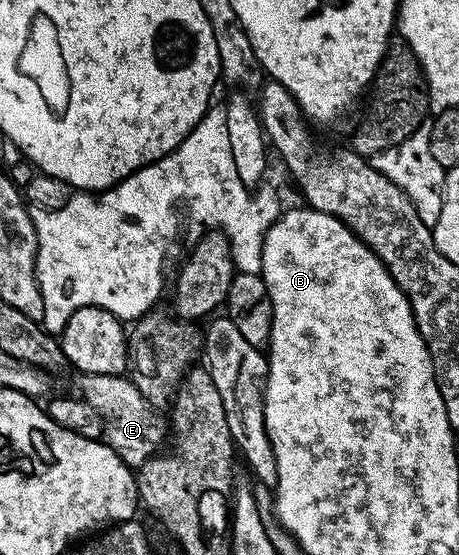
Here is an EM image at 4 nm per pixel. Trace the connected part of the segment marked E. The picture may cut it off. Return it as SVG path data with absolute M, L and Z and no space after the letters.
M81 374L77 386L80 397L91 404L104 422L103 440L131 468L142 466L166 445L167 422L145 400L127 376L118 374Z

